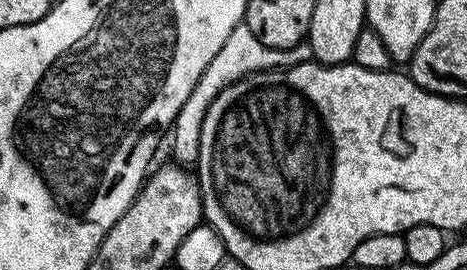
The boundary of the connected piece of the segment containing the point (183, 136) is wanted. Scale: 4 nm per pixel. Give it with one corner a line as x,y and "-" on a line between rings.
240,25
236,29
232,29
228,41
224,41
224,45
220,45
220,53
216,53
216,57
212,57
212,61
208,65
208,69
204,69
200,81
196,81
196,89
192,89
192,93
188,93
188,101
184,101
180,113
173,121
174,155
178,158
175,160
182,165
198,163
198,146
202,136
204,117
208,113
212,101
216,101
216,97
225,87
240,81
246,75
254,75
257,71
285,69
294,67
298,63
309,63
311,60
313,60
312,45
307,41
291,47
269,47
256,37
256,33
252,33
252,29
248,26

